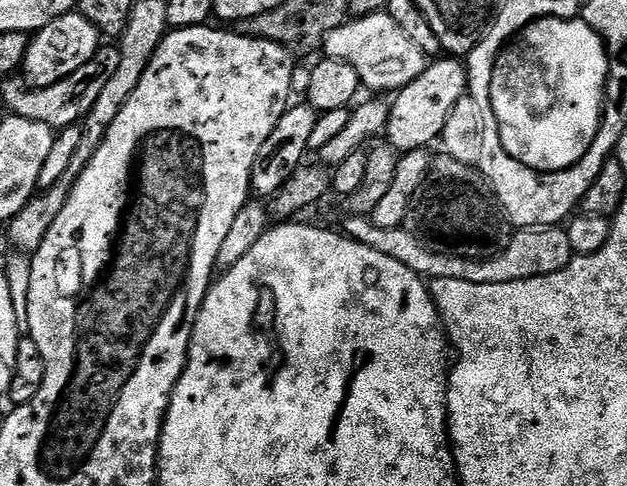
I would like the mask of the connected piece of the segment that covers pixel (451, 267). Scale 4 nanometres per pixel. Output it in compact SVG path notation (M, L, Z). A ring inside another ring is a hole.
M350 215L340 224L341 230L350 238L376 249L376 253L384 253L384 257L392 257L400 261L412 273L421 275L423 280L455 279L456 281L472 281L476 285L492 285L508 281L524 281L532 277L544 277L548 273L560 273L574 258L572 244L568 242L566 227L520 227L511 234L504 250L490 259L465 259L455 255L436 253L431 247L425 247L405 226L396 229L380 229L373 218L365 215Z

